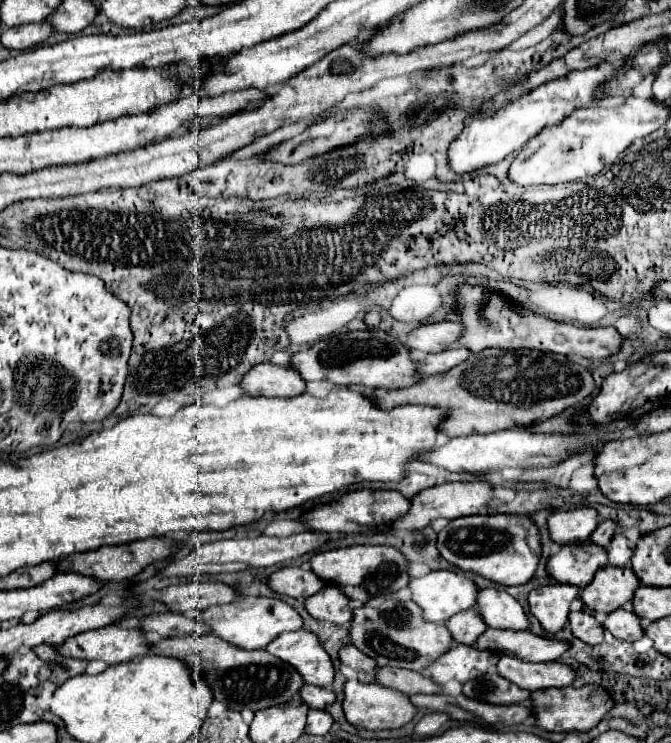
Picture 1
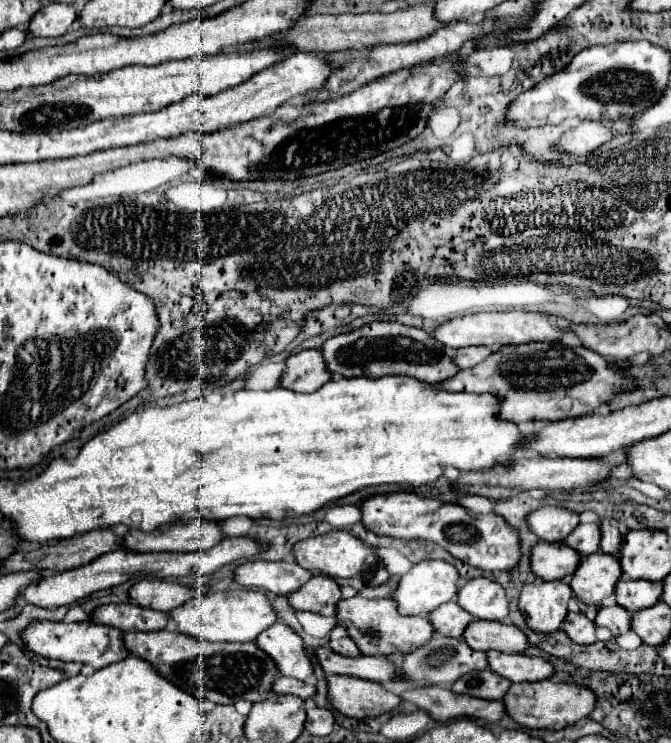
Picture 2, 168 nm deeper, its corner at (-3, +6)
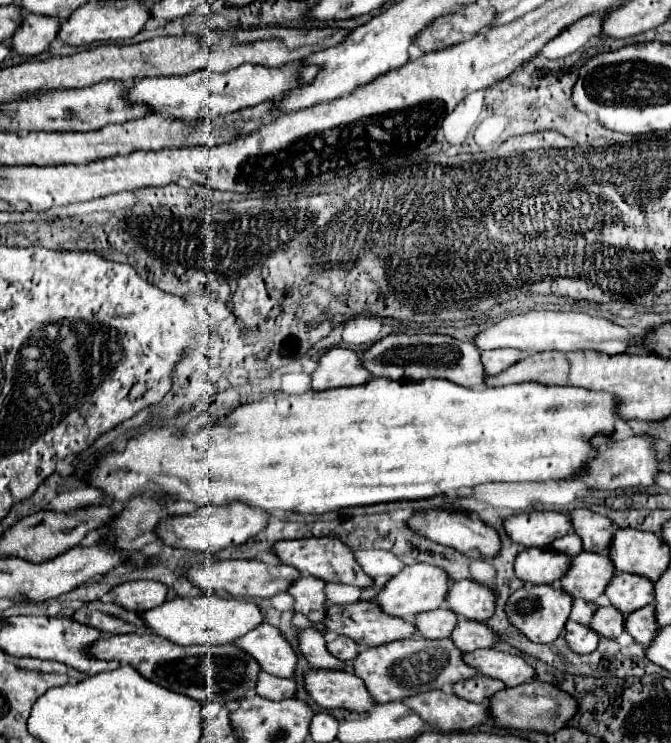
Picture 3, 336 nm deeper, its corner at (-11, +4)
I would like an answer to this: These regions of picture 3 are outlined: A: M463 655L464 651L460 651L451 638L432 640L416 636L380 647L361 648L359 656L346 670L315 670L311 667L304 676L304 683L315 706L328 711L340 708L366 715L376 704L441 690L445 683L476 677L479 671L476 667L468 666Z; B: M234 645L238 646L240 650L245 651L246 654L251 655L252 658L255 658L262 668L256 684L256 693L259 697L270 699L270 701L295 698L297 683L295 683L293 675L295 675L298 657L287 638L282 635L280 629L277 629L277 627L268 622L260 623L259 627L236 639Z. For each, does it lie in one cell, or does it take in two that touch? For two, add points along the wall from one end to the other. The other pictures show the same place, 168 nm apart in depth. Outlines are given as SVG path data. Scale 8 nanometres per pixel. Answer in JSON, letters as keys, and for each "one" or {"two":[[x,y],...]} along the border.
{"A":{"two":[[350,668],[364,682],[370,697],[376,703]]},"B":{"two":[[262,672],[277,676],[292,678]]}}

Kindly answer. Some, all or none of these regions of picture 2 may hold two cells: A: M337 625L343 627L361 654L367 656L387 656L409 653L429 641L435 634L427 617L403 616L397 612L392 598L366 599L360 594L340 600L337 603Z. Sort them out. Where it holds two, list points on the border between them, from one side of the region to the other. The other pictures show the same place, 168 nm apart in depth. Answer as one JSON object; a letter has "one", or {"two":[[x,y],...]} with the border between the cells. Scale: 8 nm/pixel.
{"A":"one"}

